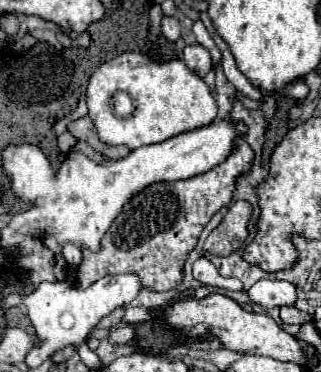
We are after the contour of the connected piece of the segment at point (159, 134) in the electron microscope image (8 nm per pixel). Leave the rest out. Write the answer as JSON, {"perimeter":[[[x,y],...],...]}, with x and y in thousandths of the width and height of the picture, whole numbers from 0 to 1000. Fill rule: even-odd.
{"perimeter":[[[383,140],[315,172],[277,215],[271,285],[308,371],[340,392],[383,387],[408,403],[645,339],[676,312],[651,231],[570,161],[483,161],[439,140]]]}

